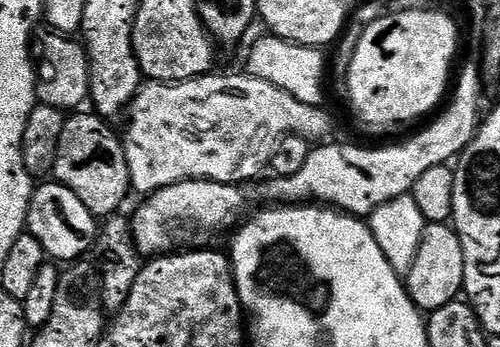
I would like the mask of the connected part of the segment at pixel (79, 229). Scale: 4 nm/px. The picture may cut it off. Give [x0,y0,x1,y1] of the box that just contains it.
[26,183,98,263]

